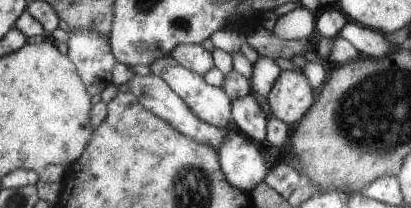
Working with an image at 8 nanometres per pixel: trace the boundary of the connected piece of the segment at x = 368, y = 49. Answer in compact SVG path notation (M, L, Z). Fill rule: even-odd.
M350 20L341 28L338 36L350 41L362 56L385 57L394 46L383 37L382 32L366 28Z

